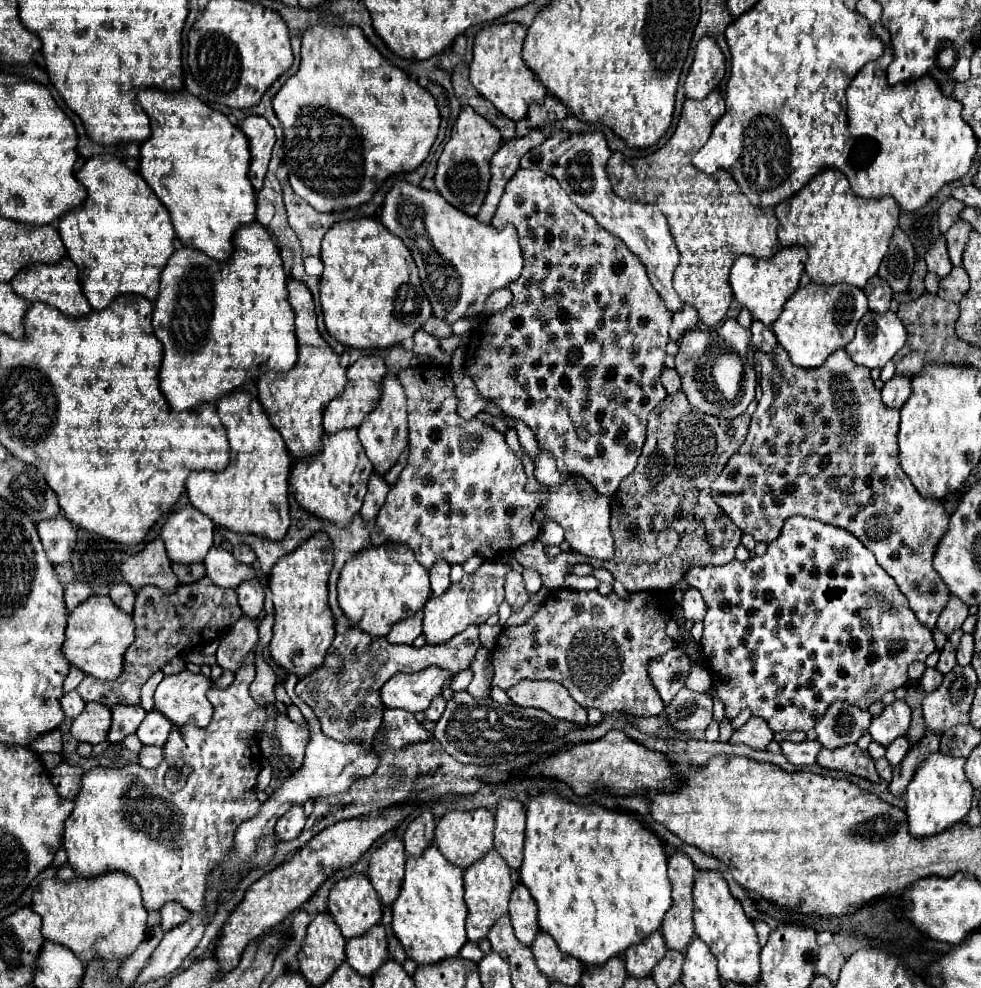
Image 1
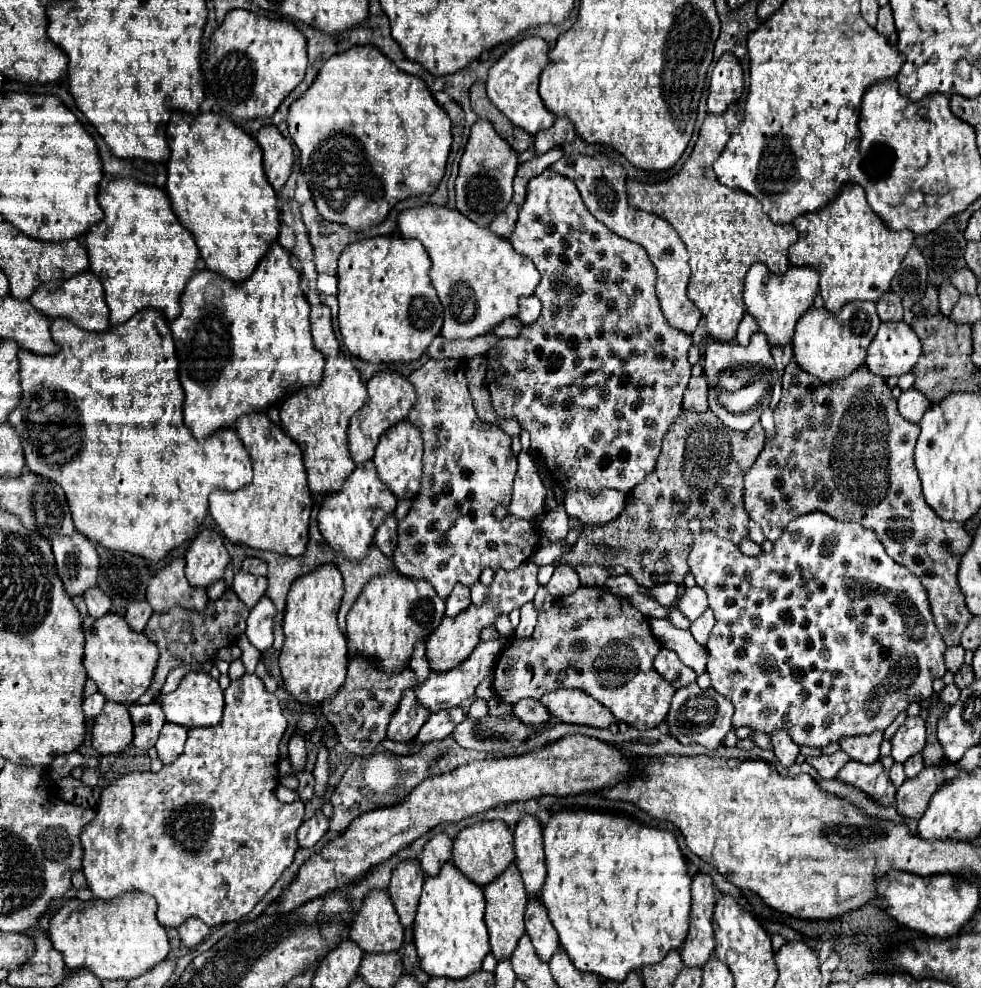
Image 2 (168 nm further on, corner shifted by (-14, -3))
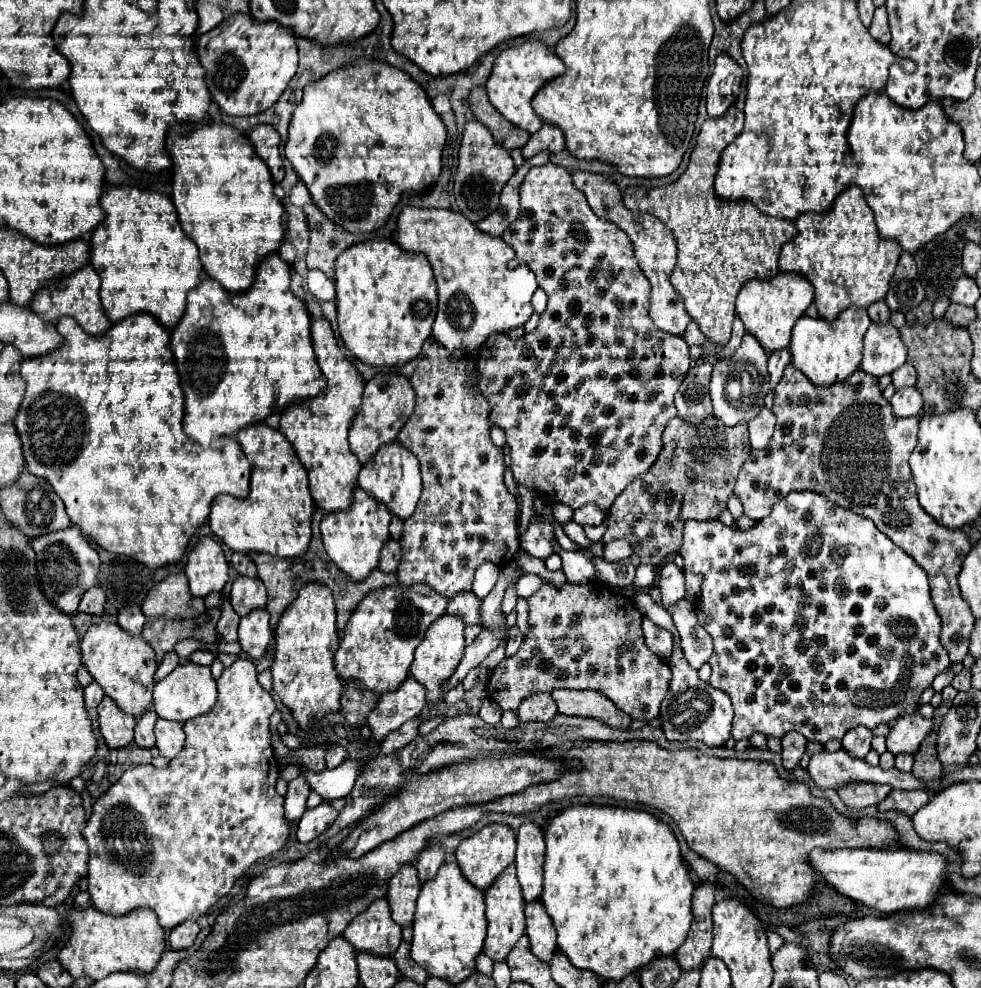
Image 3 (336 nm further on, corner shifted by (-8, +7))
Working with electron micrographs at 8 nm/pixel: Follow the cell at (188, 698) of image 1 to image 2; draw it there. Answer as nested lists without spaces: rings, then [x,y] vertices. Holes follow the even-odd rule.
[[[188,672],[180,686],[172,692],[160,698],[160,704],[166,714],[166,722],[180,724],[186,728],[194,726],[216,726],[222,718],[224,710],[224,698],[222,698],[222,688],[218,682],[208,674],[208,672]]]

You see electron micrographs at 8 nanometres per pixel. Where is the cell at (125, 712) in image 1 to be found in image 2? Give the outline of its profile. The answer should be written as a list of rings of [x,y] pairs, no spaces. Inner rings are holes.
[[[152,702],[146,706],[134,704],[134,706],[130,706],[130,716],[132,716],[132,724],[134,724],[132,744],[138,746],[140,750],[152,748],[158,740],[160,728],[166,722],[162,706],[158,702]]]

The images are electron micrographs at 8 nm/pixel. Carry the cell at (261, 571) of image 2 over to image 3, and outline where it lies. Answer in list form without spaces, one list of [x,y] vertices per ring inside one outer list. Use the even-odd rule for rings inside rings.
[[[234,552],[234,554],[232,554],[232,566],[236,568],[236,572],[238,572],[240,576],[250,576],[250,578],[256,578],[256,576],[258,576],[256,566],[254,566],[254,562],[250,560],[248,554],[238,554],[238,552]]]

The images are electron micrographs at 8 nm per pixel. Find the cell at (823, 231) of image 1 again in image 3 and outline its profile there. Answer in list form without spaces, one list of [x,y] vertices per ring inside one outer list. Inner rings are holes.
[[[858,186],[846,188],[832,204],[832,208],[824,214],[818,212],[806,212],[796,220],[798,234],[794,240],[790,240],[782,252],[780,252],[780,272],[796,272],[810,280],[814,286],[814,304],[818,308],[818,314],[822,320],[832,322],[838,318],[838,314],[846,308],[866,308],[874,304],[876,300],[884,300],[894,268],[898,264],[898,258],[902,250],[898,248],[898,242],[894,240],[884,240],[880,238],[876,224],[874,224],[874,214],[870,206],[864,200],[864,194]]]

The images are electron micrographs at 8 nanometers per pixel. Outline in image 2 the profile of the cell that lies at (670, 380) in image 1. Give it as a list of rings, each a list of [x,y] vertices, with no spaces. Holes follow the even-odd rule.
[[[704,376],[690,378],[688,388],[684,392],[684,408],[692,410],[692,412],[708,410],[708,382]]]

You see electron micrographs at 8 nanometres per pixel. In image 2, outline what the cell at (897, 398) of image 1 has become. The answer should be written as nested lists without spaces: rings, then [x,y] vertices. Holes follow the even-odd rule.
[[[916,388],[904,390],[898,398],[898,412],[910,422],[920,422],[922,414],[926,412],[928,406],[930,406],[930,402],[926,402],[926,396]]]

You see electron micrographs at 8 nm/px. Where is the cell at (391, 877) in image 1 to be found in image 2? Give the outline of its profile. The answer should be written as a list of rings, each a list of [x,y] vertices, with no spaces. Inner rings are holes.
[[[402,860],[392,870],[392,880],[390,880],[388,892],[390,892],[390,898],[394,902],[394,908],[396,908],[404,928],[412,926],[412,922],[414,922],[422,884],[424,884],[424,872],[422,872],[418,860]]]

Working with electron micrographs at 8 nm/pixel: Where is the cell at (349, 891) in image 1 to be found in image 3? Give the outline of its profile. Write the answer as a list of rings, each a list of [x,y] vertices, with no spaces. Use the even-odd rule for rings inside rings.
[[[380,898],[348,924],[344,938],[356,952],[392,958],[402,942],[402,928],[390,918],[388,902]]]

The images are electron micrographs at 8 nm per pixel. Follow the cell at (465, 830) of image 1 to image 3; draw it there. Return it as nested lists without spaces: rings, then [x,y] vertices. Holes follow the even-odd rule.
[[[490,824],[490,826],[482,828],[480,832],[476,832],[474,836],[460,842],[460,846],[456,850],[456,862],[468,882],[472,882],[480,890],[486,890],[488,886],[492,886],[496,876],[514,862],[514,854],[516,854],[514,832],[504,824]]]

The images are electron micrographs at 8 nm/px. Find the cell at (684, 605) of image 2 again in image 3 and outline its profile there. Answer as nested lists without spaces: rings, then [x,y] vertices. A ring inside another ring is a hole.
[[[666,562],[660,568],[658,574],[658,584],[660,594],[662,594],[662,604],[664,606],[672,606],[678,600],[684,598],[686,588],[684,588],[684,572],[674,564],[674,562]]]

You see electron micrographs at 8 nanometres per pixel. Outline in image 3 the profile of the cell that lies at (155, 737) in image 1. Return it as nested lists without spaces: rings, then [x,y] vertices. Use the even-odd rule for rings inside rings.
[[[158,718],[156,722],[156,748],[162,756],[174,758],[184,748],[184,730],[180,722]]]

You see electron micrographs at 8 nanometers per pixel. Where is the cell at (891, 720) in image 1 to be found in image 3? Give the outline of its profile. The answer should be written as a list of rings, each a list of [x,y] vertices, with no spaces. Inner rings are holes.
[[[920,712],[902,716],[890,728],[886,746],[892,754],[916,754],[924,738],[934,730],[934,720],[924,718]]]

